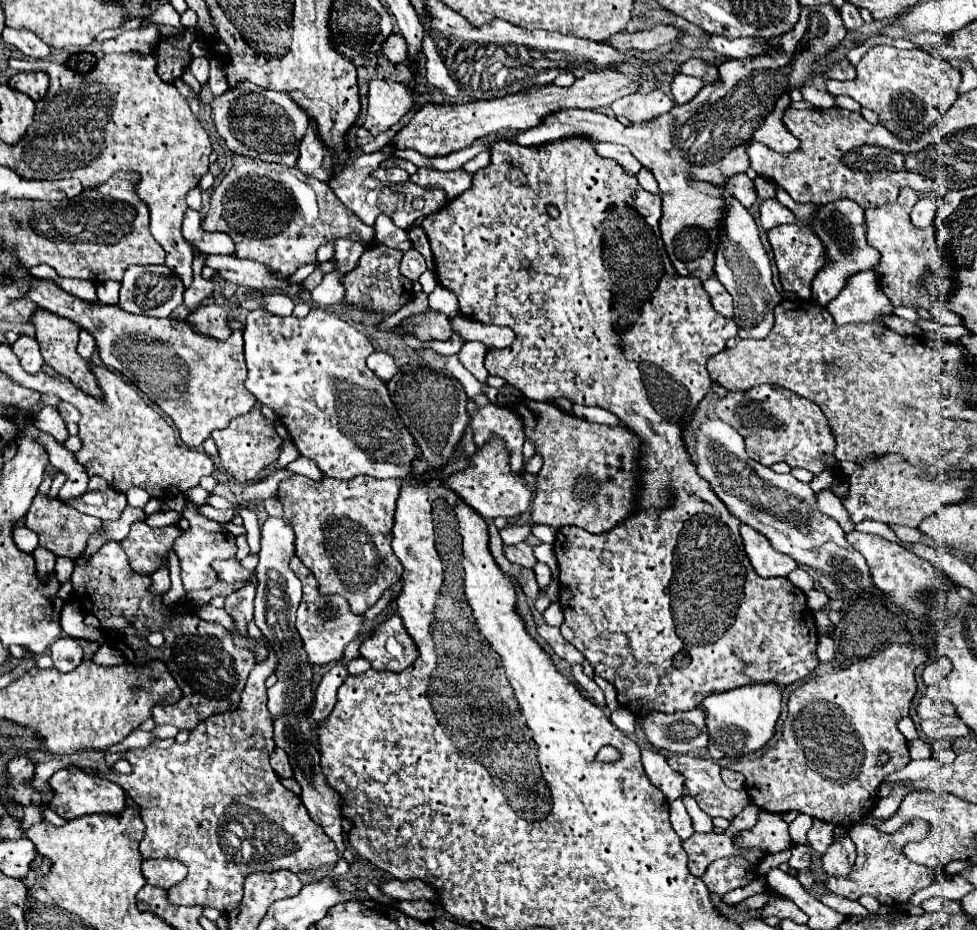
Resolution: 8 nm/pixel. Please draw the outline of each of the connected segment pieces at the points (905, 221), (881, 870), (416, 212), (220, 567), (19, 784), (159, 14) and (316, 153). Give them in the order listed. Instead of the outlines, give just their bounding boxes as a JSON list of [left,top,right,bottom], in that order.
[[867,188,955,308],[825,818,935,906],[327,146,447,228],[213,558,249,582],[7,758,41,806],[145,2,181,28],[297,120,325,174]]

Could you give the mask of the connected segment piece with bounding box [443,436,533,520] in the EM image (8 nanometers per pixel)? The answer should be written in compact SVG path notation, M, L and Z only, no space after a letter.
M491 436L477 452L469 458L467 468L455 472L443 480L443 486L453 490L467 506L471 506L485 520L493 520L497 516L513 518L531 508L533 486L525 484L523 472L513 472L509 466L509 452L505 440L501 436Z

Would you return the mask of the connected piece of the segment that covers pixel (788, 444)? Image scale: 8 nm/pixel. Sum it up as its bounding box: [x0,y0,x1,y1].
[715,386,841,474]

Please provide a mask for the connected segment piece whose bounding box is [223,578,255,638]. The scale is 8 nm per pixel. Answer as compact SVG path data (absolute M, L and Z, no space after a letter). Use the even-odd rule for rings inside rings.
M255 578L249 586L225 598L223 610L233 618L233 624L239 628L239 634L243 638L247 636L247 624L253 620L253 598L255 598Z

